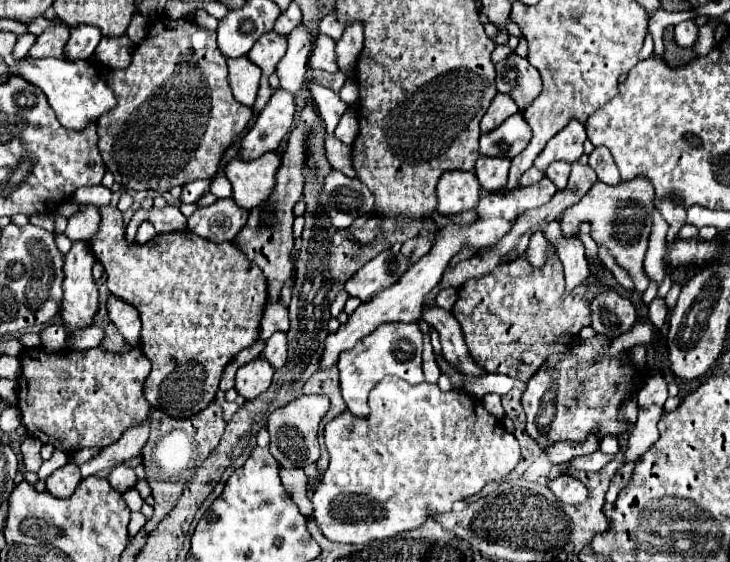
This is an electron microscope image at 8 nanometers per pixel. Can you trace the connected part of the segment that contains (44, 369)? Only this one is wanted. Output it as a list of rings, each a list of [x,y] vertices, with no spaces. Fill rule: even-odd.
[[[38,348],[38,350],[28,350],[28,352],[24,354],[24,358],[22,358],[22,374],[20,374],[20,378],[18,378],[18,408],[20,408],[20,412],[22,412],[22,422],[24,422],[24,426],[28,428],[28,432],[30,432],[34,438],[38,438],[42,444],[52,444],[54,448],[64,450],[64,452],[76,452],[76,450],[80,450],[80,448],[92,448],[92,446],[110,446],[112,442],[116,442],[116,440],[122,436],[122,432],[124,432],[126,428],[138,424],[140,420],[144,420],[144,418],[148,416],[150,404],[148,404],[148,400],[146,400],[144,394],[142,394],[142,386],[144,386],[144,380],[146,380],[148,374],[150,374],[150,362],[148,362],[148,358],[142,354],[140,348],[130,349],[123,354],[104,352],[104,350],[100,350],[100,348],[90,348],[90,350],[84,350],[84,352],[62,350],[62,352],[56,352],[56,354],[48,354],[48,352],[44,352],[42,348]],[[114,374],[116,374],[116,378],[118,378],[116,384],[112,384],[112,380],[110,380]]]

